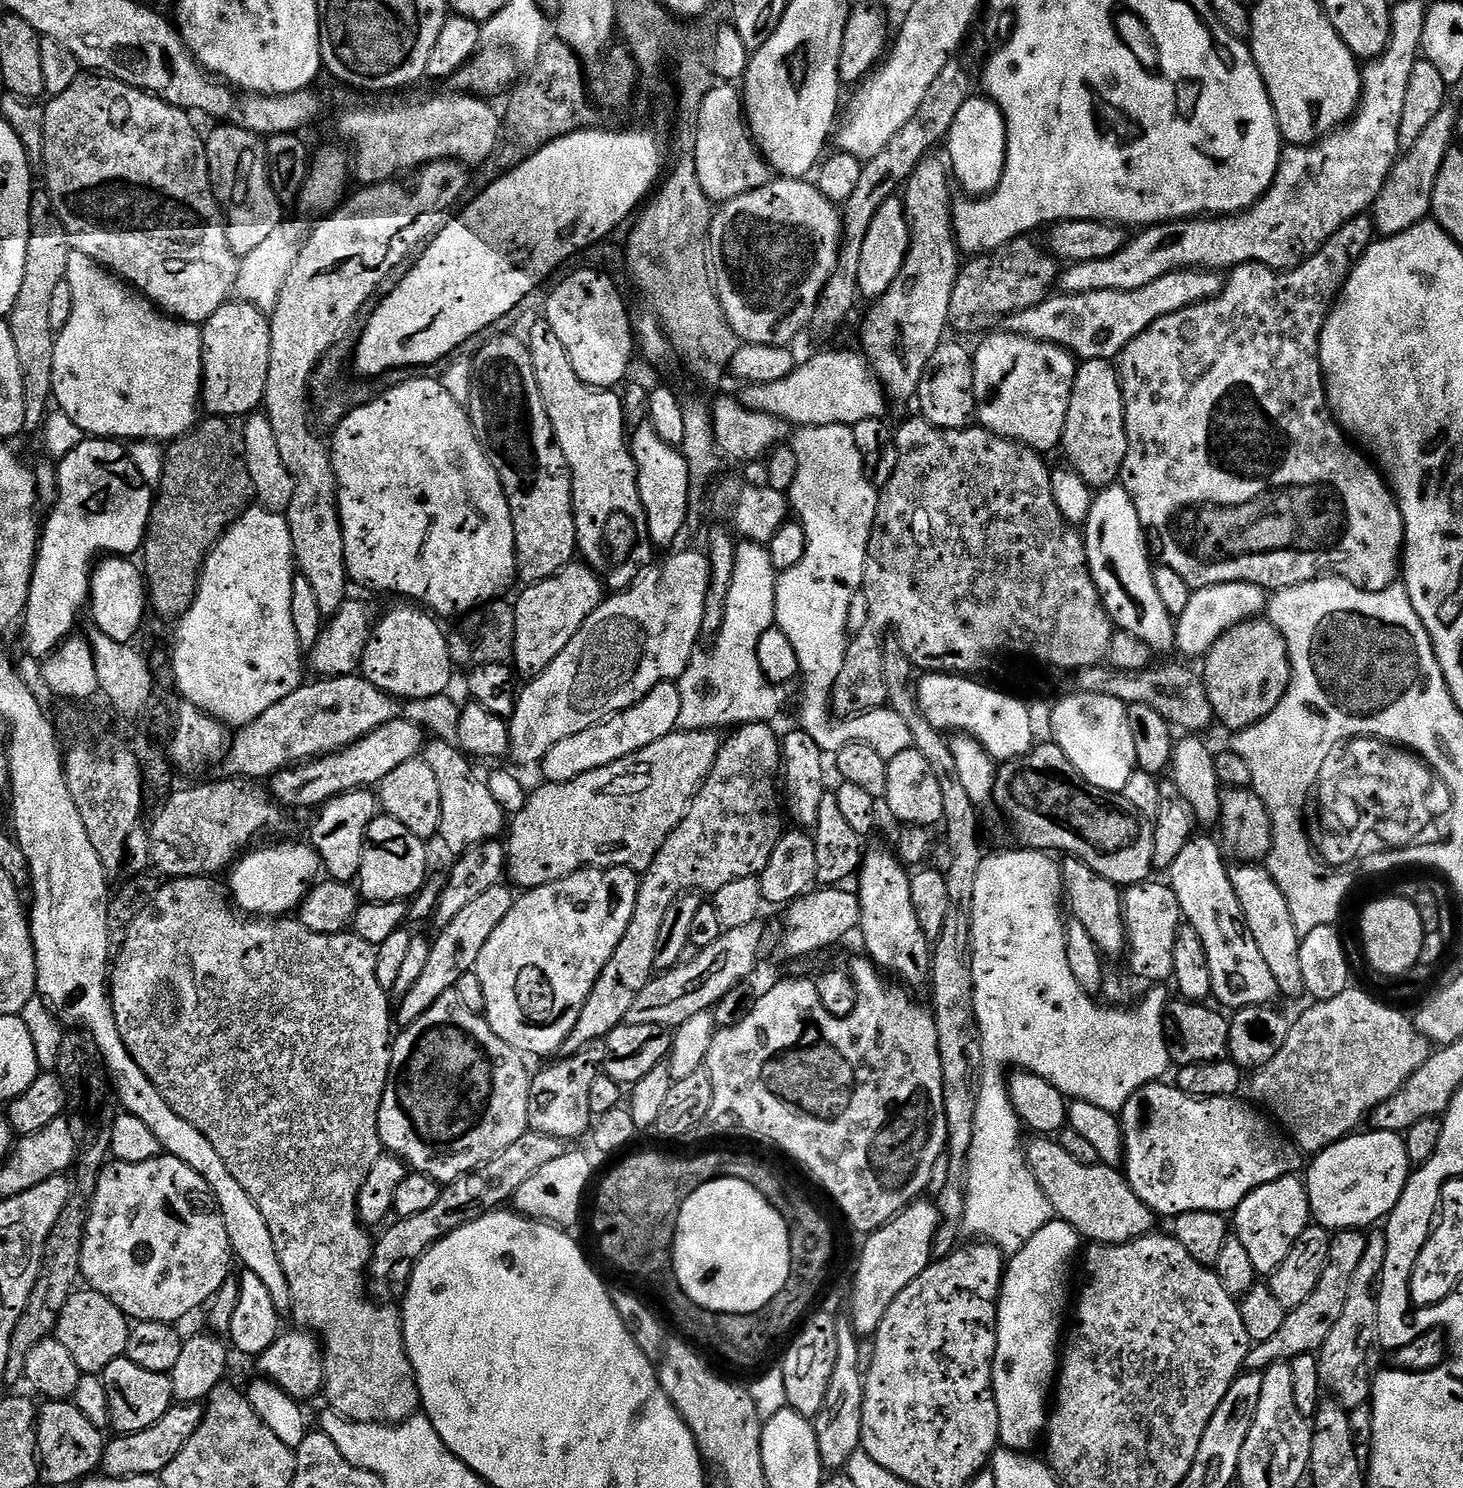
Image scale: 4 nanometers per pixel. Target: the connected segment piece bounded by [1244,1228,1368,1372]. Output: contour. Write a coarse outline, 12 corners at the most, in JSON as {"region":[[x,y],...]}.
{"region":[[1358,1228],[1332,1236],[1328,1265],[1282,1330],[1252,1345],[1260,1372],[1319,1353],[1366,1251]]}

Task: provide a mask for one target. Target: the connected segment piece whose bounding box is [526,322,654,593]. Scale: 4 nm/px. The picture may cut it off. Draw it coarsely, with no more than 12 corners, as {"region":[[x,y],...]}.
{"region":[[547,322],[526,335],[572,471],[576,547],[605,589],[653,567],[621,393]]}

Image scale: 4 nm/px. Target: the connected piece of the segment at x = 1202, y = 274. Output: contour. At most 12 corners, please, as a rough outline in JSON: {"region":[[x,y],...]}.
{"region":[[1219,271],[1138,290],[1053,294],[1002,320],[1012,336],[1115,361],[1158,318],[1213,300]]}

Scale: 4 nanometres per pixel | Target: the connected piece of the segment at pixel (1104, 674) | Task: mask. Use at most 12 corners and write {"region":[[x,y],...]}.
{"region":[[1184,664],[1075,673],[1075,691],[1150,706],[1173,729],[1204,734],[1214,715]]}

